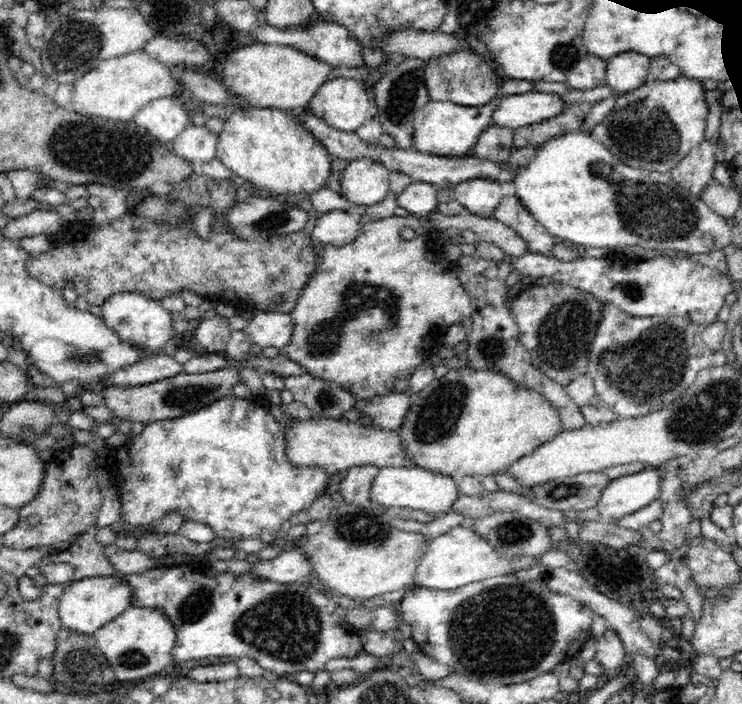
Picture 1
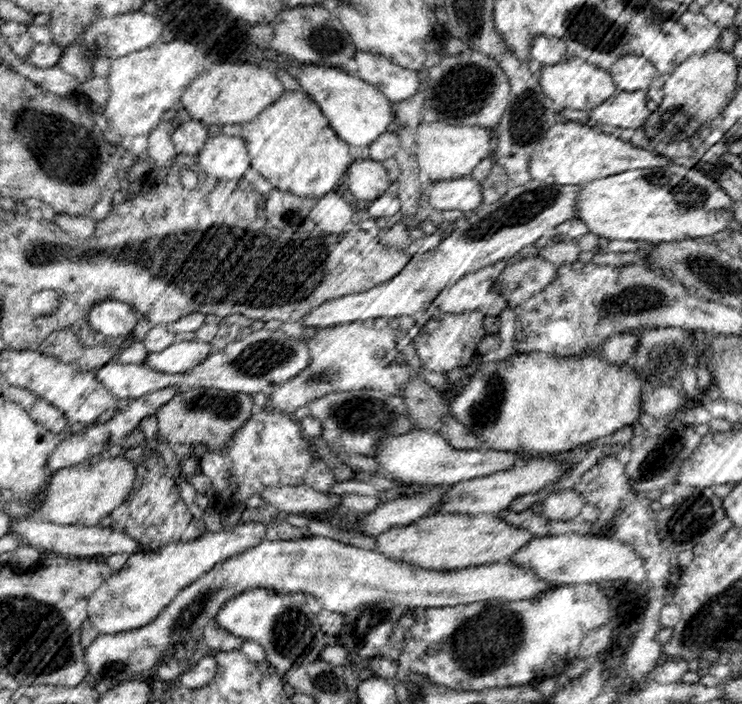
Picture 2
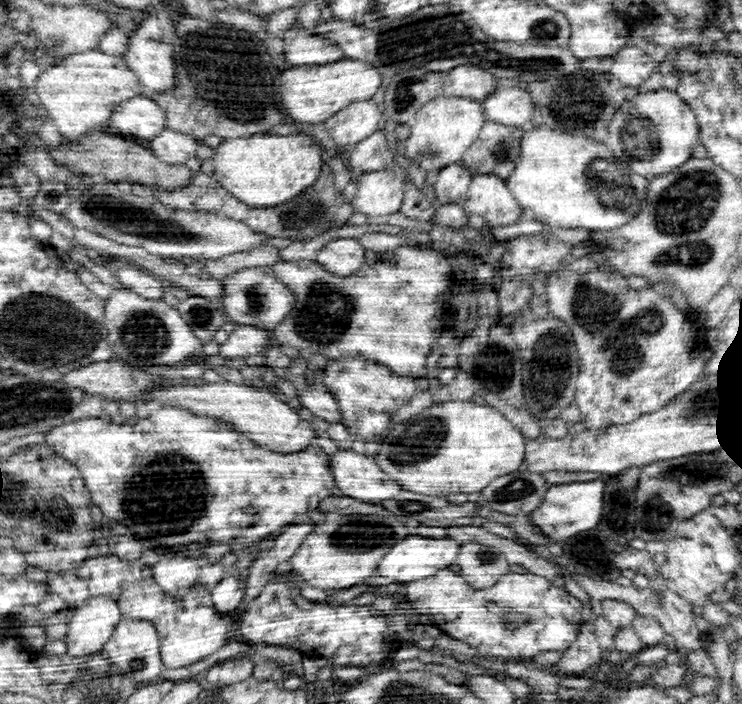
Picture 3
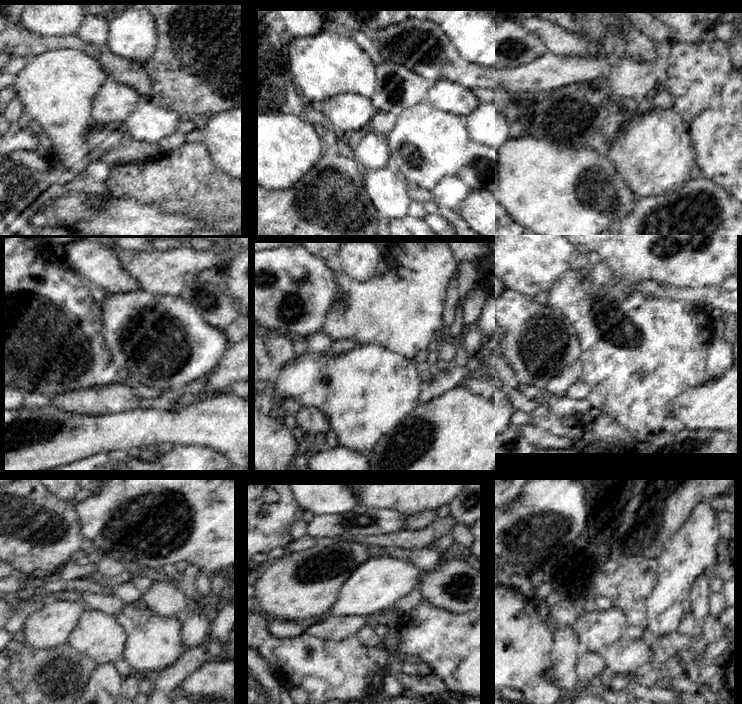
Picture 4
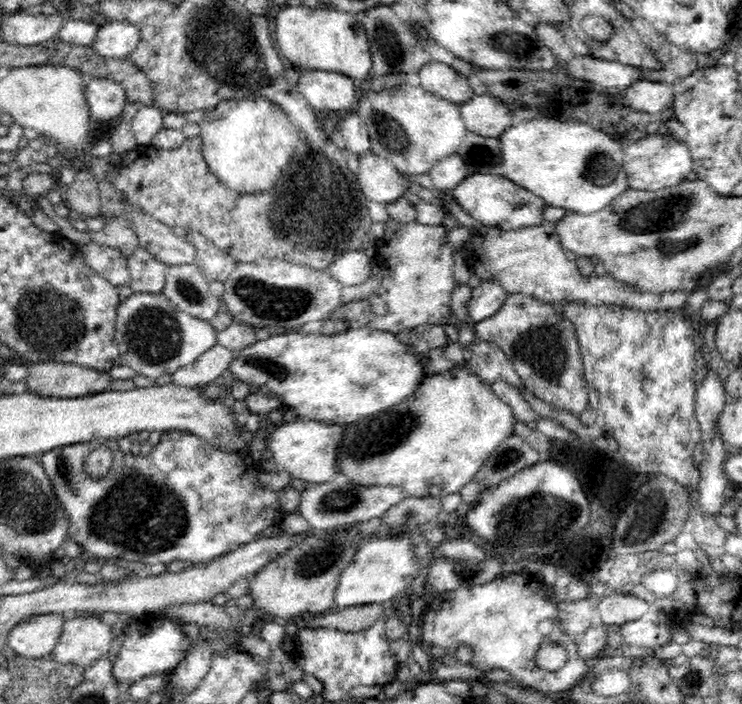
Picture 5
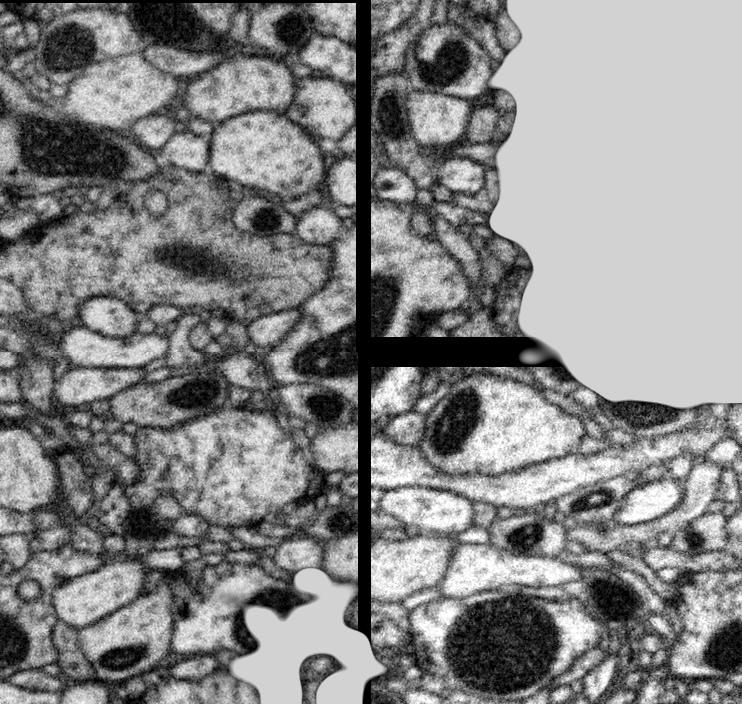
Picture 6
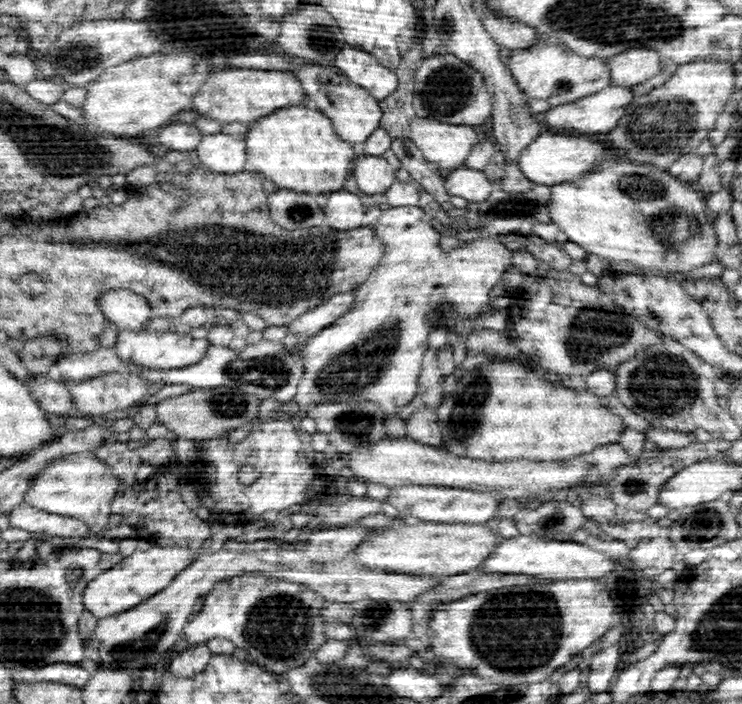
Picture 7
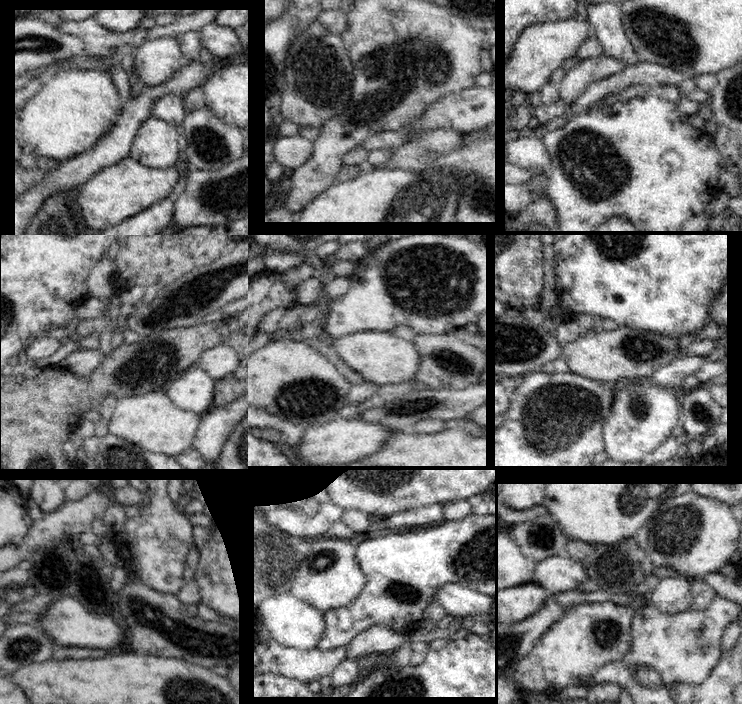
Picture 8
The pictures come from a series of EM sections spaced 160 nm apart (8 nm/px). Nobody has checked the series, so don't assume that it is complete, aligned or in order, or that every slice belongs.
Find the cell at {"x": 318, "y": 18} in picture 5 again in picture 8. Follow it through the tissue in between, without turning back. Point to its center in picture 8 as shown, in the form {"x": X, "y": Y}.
{"x": 119, "y": 190}

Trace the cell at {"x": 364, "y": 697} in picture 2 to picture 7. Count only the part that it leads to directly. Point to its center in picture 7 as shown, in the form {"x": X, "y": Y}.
{"x": 415, "y": 685}

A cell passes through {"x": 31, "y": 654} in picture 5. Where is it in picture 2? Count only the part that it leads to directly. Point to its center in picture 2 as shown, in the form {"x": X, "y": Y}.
{"x": 131, "y": 599}

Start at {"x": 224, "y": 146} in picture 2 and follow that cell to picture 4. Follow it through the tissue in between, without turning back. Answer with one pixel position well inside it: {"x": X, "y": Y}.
{"x": 149, "y": 124}

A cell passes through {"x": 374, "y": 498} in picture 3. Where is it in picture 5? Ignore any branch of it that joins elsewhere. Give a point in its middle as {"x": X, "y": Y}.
{"x": 304, "y": 447}

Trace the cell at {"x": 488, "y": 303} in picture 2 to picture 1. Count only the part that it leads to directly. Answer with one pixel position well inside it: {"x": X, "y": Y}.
{"x": 373, "y": 311}

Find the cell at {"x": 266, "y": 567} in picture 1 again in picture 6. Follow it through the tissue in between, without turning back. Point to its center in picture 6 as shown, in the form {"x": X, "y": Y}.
{"x": 304, "y": 555}

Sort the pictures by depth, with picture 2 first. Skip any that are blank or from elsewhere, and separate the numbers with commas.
2, 7, 6, 1, 8, 3, 4, 5

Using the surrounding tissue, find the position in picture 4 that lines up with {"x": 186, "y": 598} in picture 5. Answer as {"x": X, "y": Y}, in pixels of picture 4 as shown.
{"x": 176, "y": 598}

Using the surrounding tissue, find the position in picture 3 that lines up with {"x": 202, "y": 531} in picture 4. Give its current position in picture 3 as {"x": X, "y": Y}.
{"x": 217, "y": 506}

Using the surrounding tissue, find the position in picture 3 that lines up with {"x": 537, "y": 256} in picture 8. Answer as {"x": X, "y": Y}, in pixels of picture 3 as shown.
{"x": 84, "y": 493}

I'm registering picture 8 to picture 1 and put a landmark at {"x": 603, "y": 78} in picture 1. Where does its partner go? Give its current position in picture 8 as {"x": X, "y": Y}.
{"x": 647, "y": 591}

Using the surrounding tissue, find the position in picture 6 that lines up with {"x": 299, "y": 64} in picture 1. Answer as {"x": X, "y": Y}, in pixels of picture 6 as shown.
{"x": 283, "y": 67}

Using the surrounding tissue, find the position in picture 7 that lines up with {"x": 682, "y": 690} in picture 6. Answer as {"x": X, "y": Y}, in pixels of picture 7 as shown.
{"x": 689, "y": 671}

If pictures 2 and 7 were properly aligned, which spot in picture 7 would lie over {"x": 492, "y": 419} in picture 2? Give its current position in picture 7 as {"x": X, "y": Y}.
{"x": 482, "y": 429}

